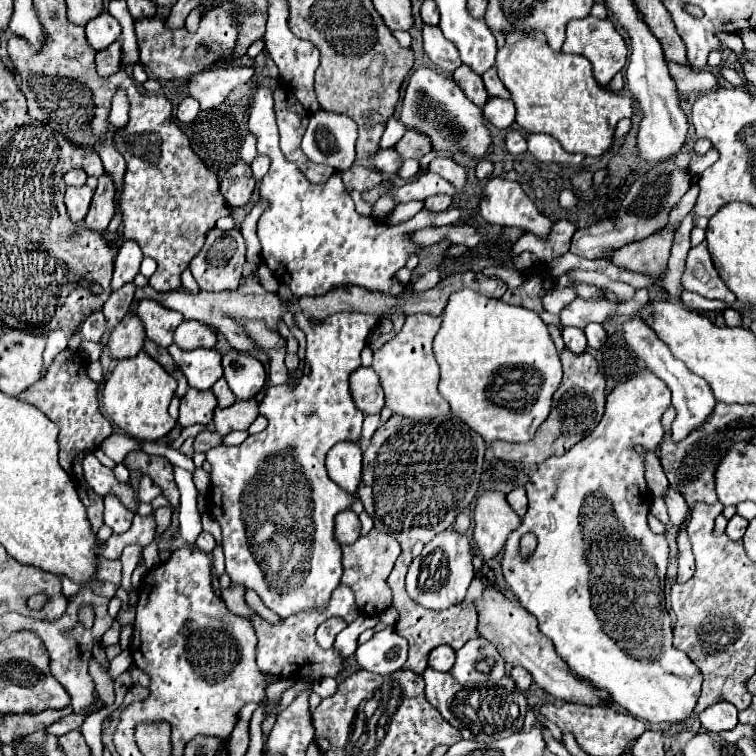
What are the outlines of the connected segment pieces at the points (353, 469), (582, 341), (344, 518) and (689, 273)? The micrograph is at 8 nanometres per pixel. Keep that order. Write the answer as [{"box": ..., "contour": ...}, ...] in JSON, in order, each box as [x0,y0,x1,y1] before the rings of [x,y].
[{"box":[326,441,362,493],"contour":[[[358,441],[336,443],[326,457],[326,469],[332,481],[342,485],[342,489],[354,493],[356,485],[360,483],[360,471],[362,471],[360,443]]]},{"box":[562,327,586,353],"contour":[[[564,327],[562,329],[562,337],[564,337],[564,343],[570,351],[574,353],[584,353],[586,349],[586,337],[584,337],[584,331],[578,329],[578,327]]]},{"box":[334,509,360,545],"contour":[[[348,509],[344,513],[338,513],[334,523],[334,539],[340,541],[340,545],[350,545],[360,537],[360,521],[354,511]]]},{"box":[682,241,736,303],"contour":[[[706,241],[690,249],[686,259],[686,269],[682,275],[682,285],[686,291],[700,293],[706,299],[722,299],[726,303],[736,301],[734,293],[724,285],[724,281],[716,273],[710,253],[706,249]]]}]

